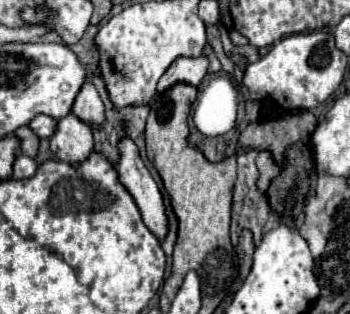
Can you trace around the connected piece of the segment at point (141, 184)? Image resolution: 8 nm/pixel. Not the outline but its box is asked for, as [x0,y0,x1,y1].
[116,135,168,241]

